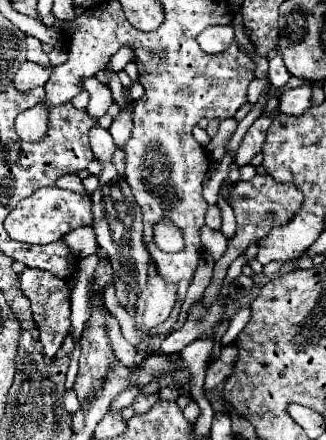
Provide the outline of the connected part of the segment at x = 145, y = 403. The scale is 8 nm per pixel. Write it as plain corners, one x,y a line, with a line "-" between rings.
139,395
135,401
133,401
133,409
135,409
135,415
145,415
155,403
157,403
157,395
149,395
149,397
143,397

